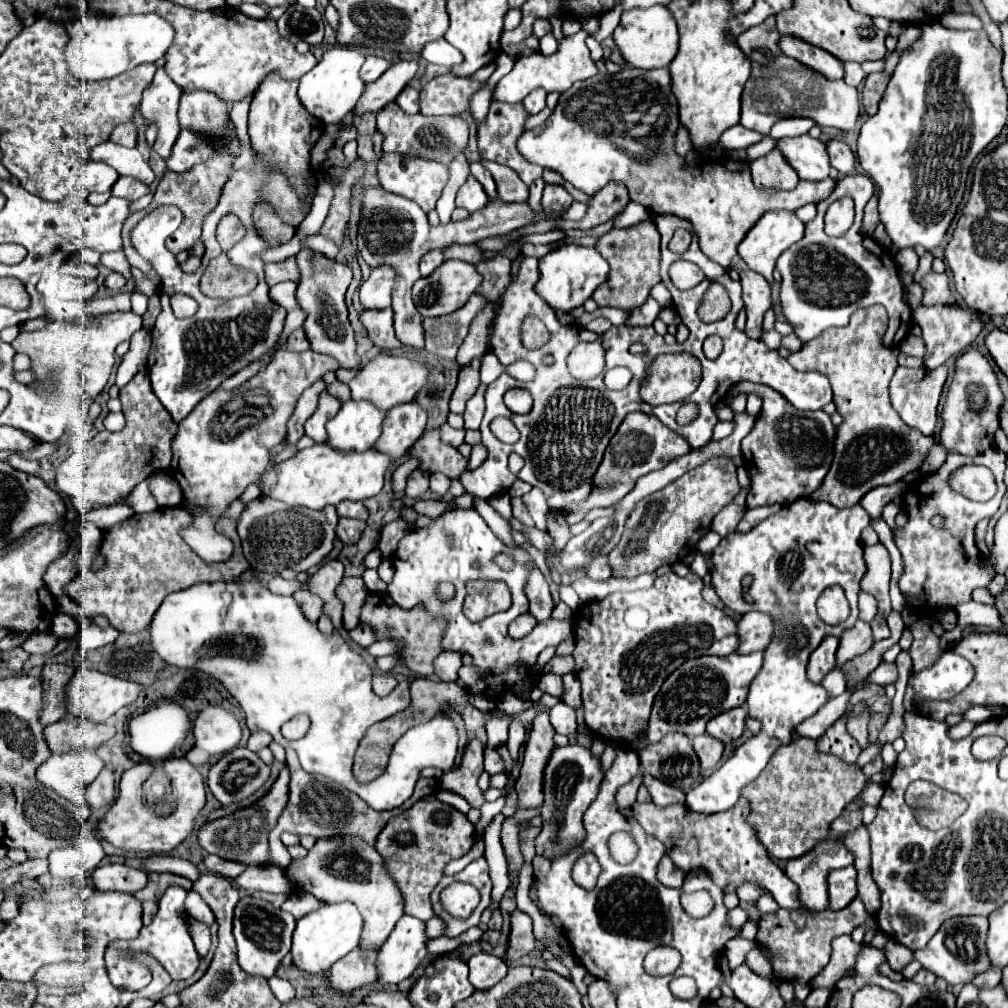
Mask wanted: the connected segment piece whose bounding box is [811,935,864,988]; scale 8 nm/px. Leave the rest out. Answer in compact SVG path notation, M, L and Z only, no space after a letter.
M850 935L833 940L831 962L811 980L811 988L833 988L841 978L855 974L855 960L864 944L854 942Z

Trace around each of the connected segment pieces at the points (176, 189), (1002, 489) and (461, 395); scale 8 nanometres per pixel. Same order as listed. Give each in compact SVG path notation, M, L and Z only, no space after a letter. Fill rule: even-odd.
M217 156L205 164L199 164L187 172L167 172L157 190L155 190L155 198L153 202L147 206L147 208L159 208L161 204L175 204L181 212L183 212L183 222L181 226L177 228L177 232L173 234L173 238L169 240L169 248L179 254L181 250L189 250L193 246L193 242L201 236L201 222L205 220L205 216L215 207L215 202L221 194L223 184L227 182L229 174L233 172L233 162L229 158L223 158L223 156Z
M989 448L975 458L957 458L957 454L949 454L945 464L933 476L923 478L903 496L909 522L895 534L897 548L901 550L905 562L905 572L899 580L899 588L903 594L911 594L919 598L919 610L925 612L935 610L935 606L941 602L947 602L949 606L957 606L959 602L971 600L973 588L979 586L985 588L989 584L991 576L985 570L981 570L981 558L975 546L973 528L979 520L993 516L999 510L1001 498L1007 492L1007 486L1003 482L1003 472L1005 472L1005 452L1001 452L999 448ZM965 464L983 464L993 472L999 490L991 500L975 502L965 498L963 494L957 494L949 486L949 474ZM933 516L945 518L943 528L935 528L931 524Z
M475 358L469 366L463 366L459 372L459 382L453 392L453 398L449 402L450 412L463 414L465 402L477 392L479 388L479 368L481 368L481 358Z

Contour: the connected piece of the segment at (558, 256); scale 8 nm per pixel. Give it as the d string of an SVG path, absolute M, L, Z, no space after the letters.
M563 244L551 250L545 258L539 260L541 278L537 282L537 294L551 306L563 312L571 312L573 308L581 306L591 294L605 282L609 276L609 262L595 250L577 244Z

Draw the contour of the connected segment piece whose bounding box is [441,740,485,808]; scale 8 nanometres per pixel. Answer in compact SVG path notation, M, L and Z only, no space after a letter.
M473 740L463 754L463 762L459 768L451 768L441 778L441 788L461 794L473 808L481 808L485 804L483 792L477 786L477 780L483 772L483 742Z

